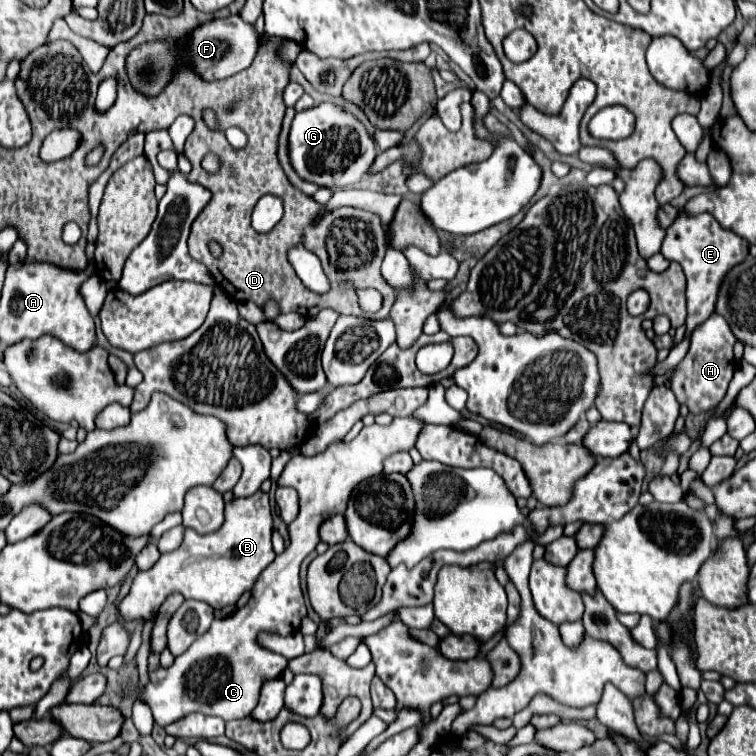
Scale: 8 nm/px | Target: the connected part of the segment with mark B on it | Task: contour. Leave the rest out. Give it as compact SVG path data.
M257 491L251 497L225 503L225 521L219 531L199 535L197 531L185 529L179 549L161 555L151 569L137 573L131 591L119 603L121 617L125 621L155 621L157 609L173 593L181 593L185 599L207 601L213 609L235 605L237 599L253 587L261 571L275 559L271 531L273 515L267 493Z

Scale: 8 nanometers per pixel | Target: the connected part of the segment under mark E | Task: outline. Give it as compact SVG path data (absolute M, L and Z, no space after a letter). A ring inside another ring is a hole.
M701 213L695 217L679 215L675 219L675 223L667 229L661 253L667 259L675 259L683 267L683 273L687 277L685 337L689 337L695 327L699 327L701 323L705 323L705 319L709 319L711 311L715 309L717 291L719 291L719 285L721 285L725 273L747 257L749 243L743 237L735 235L733 231L723 229L715 221L715 217L709 213Z

